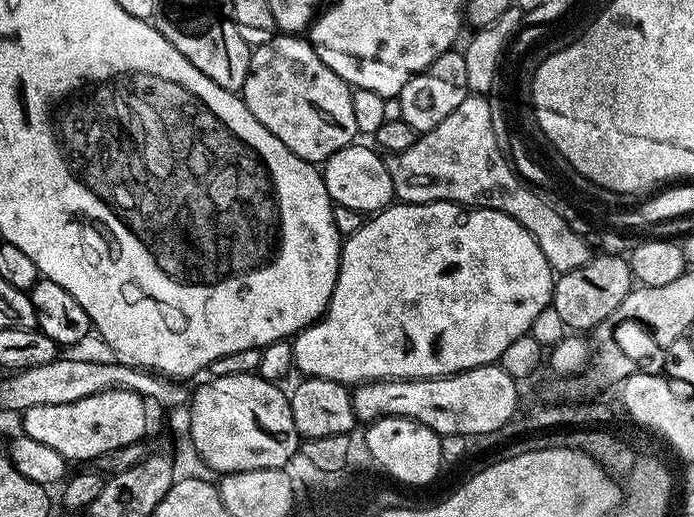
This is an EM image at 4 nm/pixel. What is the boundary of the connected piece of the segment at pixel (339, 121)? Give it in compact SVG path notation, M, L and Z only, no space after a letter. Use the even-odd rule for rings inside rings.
M277 34L270 42L252 48L248 58L248 73L242 89L244 104L282 142L291 152L298 154L298 158L317 166L323 165L338 150L353 143L358 133L354 122L354 102L352 101L352 88L318 54L313 50L307 39L296 34Z

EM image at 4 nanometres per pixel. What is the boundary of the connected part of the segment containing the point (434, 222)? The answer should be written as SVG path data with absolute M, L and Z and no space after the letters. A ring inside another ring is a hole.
M439 200L429 204L405 204L393 202L382 211L361 223L359 230L350 234L343 241L340 249L338 278L332 291L328 308L319 320L296 333L292 340L294 350L294 368L301 377L317 376L333 380L345 386L359 386L370 380L430 380L433 376L453 376L456 372L465 372L483 364L495 364L500 356L520 336L527 336L532 331L534 318L542 314L552 302L554 273L542 246L534 242L530 230L526 230L514 218L502 214L493 208L469 207L467 211L451 200Z

